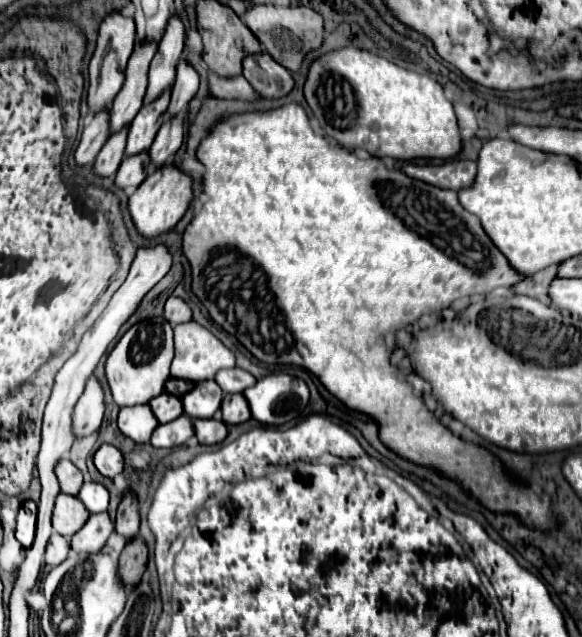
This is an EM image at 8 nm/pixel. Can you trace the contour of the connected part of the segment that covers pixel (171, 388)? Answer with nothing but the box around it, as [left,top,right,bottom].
[166,379,194,397]

